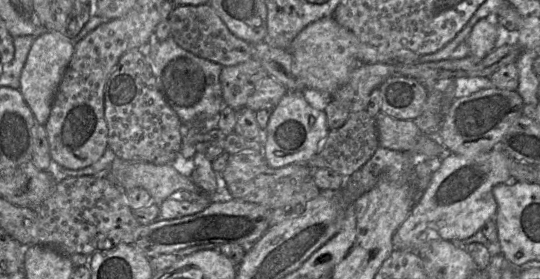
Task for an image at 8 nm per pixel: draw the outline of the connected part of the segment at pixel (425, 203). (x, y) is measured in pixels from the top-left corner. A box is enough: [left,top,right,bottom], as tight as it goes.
[392,147,512,251]

